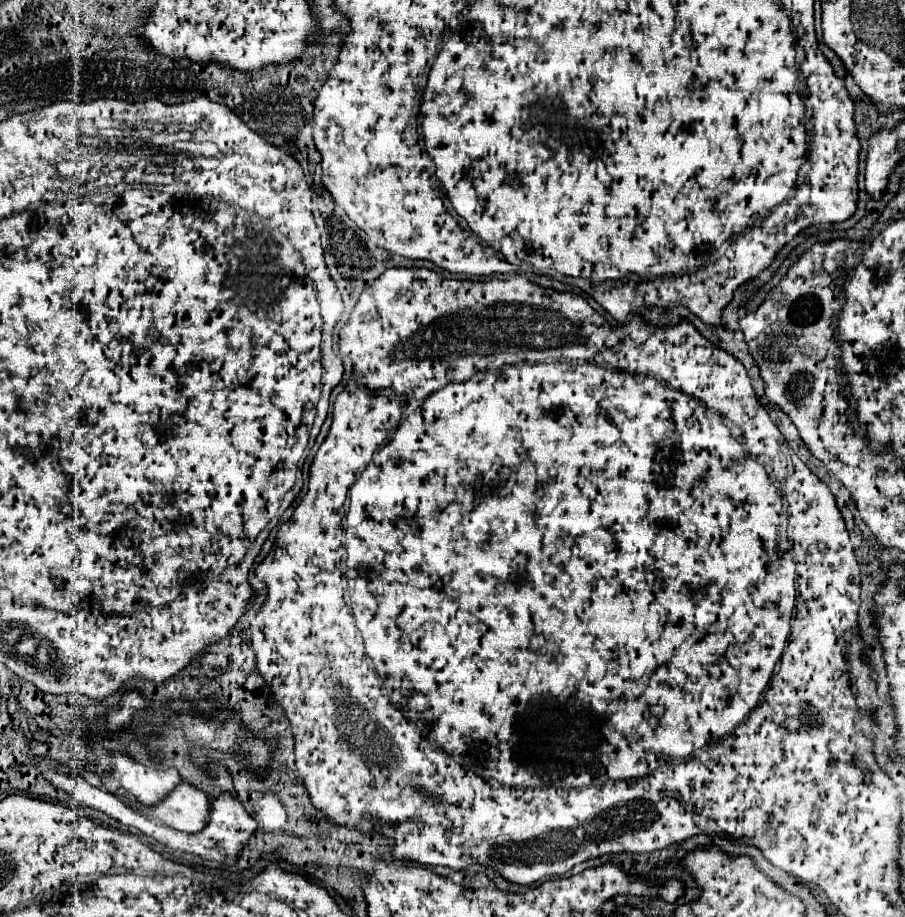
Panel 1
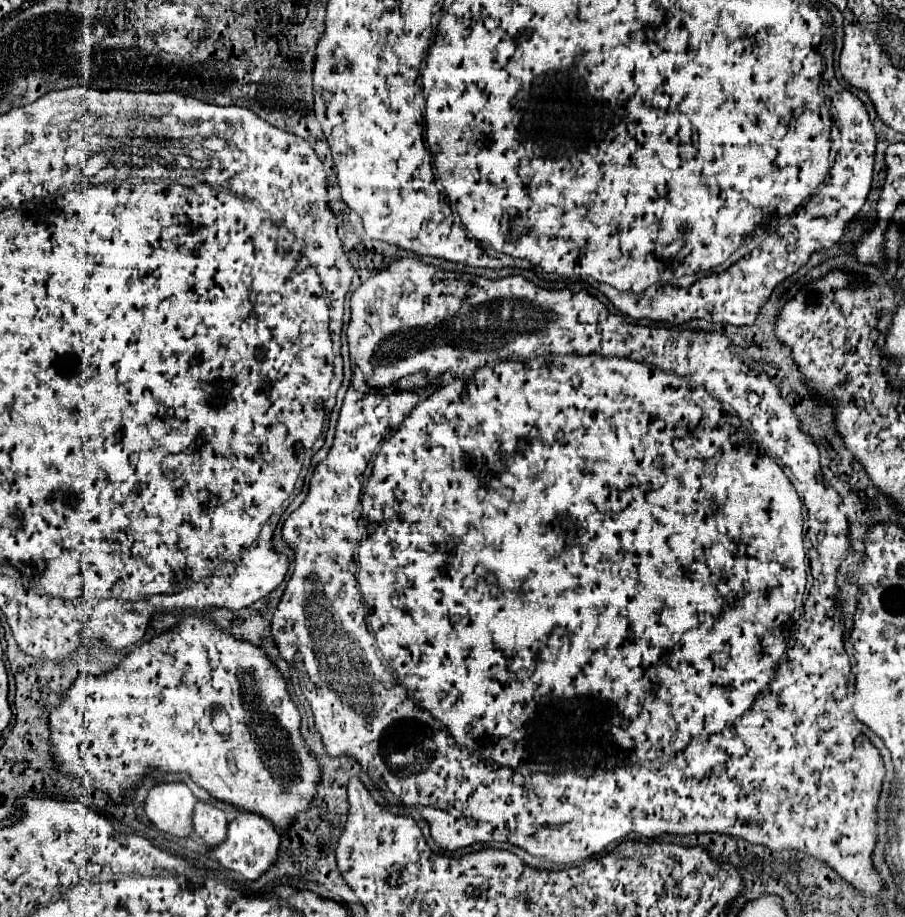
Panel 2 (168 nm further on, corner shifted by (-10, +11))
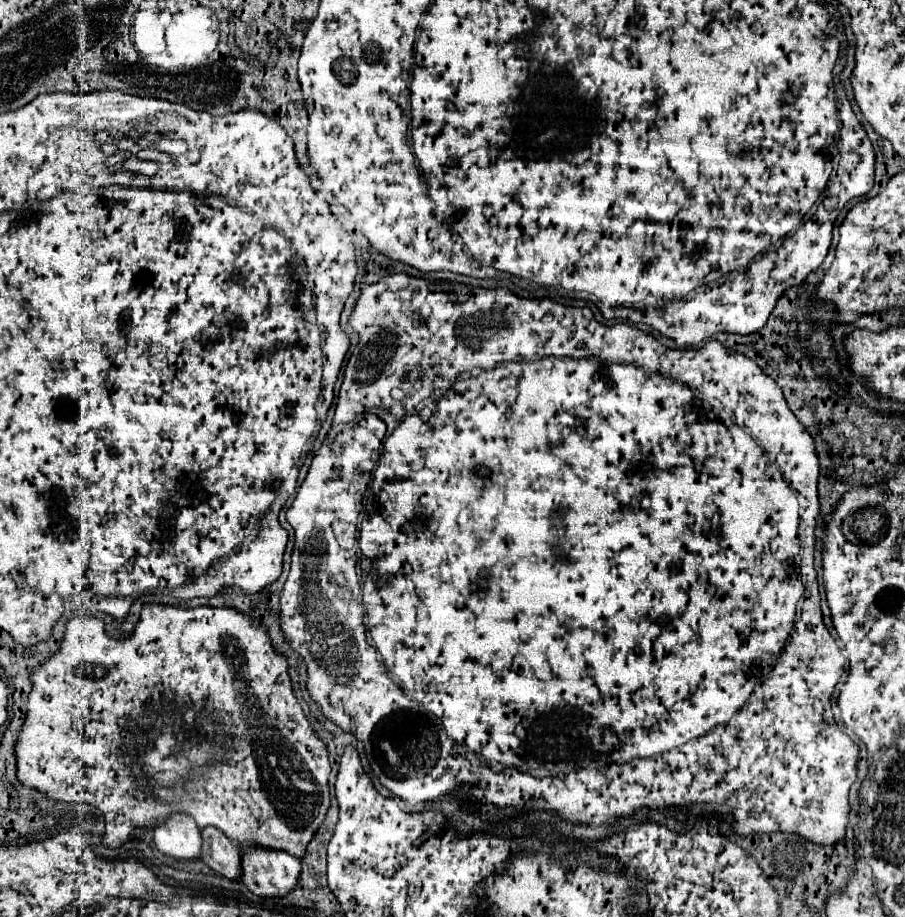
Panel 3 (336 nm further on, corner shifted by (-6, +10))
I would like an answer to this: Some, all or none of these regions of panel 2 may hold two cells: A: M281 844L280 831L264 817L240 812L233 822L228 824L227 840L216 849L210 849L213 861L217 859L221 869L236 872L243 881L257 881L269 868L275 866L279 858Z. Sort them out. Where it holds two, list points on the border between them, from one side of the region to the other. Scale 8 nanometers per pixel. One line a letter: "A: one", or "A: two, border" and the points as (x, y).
A: one

